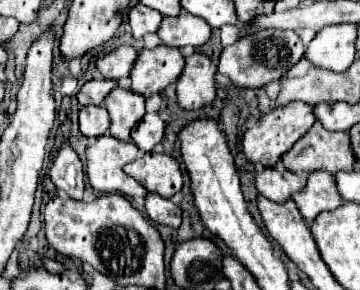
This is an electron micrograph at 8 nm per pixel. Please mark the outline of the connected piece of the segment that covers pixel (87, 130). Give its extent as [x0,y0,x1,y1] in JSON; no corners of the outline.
[78,106,110,138]

